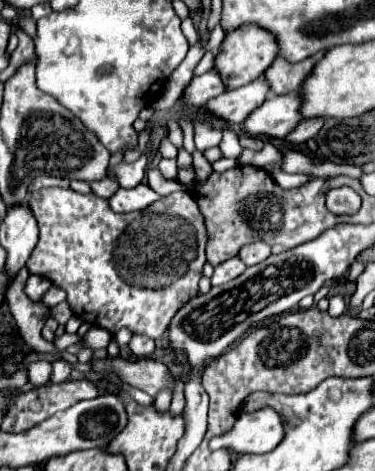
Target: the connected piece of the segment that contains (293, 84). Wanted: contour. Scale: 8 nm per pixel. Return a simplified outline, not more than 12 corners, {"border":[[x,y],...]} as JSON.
{"border":[[326,52],[302,62],[276,58],[266,70],[274,94],[300,90]]}

